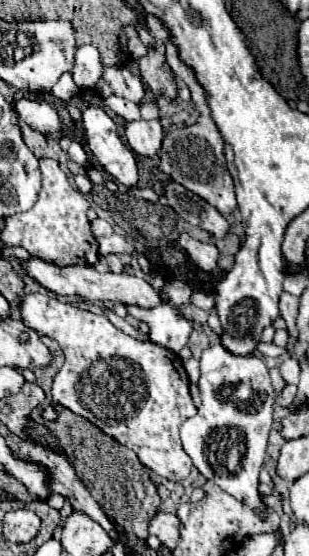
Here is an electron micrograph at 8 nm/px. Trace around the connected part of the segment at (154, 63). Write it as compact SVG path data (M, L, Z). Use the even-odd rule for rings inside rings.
M149 48L149 54L139 60L141 66L141 80L145 74L145 86L155 94L155 96L165 96L169 100L177 98L177 84L175 84L175 74L165 62L165 56L157 52L155 48Z

